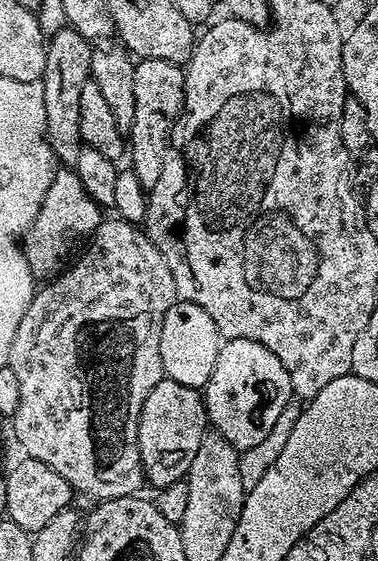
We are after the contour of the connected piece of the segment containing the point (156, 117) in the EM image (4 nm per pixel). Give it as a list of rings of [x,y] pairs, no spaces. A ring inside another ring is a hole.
[[[139,60],[135,66],[133,95],[137,111],[133,114],[133,126],[129,133],[129,167],[137,174],[141,186],[148,190],[157,186],[157,178],[161,178],[161,166],[165,162],[175,119],[183,113],[183,74],[184,69],[180,65],[164,60]]]

